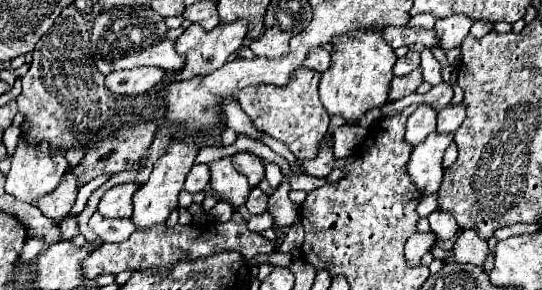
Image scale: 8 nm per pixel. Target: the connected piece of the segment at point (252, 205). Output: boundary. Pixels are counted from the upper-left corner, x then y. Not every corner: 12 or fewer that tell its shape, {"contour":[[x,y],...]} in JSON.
{"contour":[[254,188],[246,200],[250,214],[262,214],[268,196]]}

